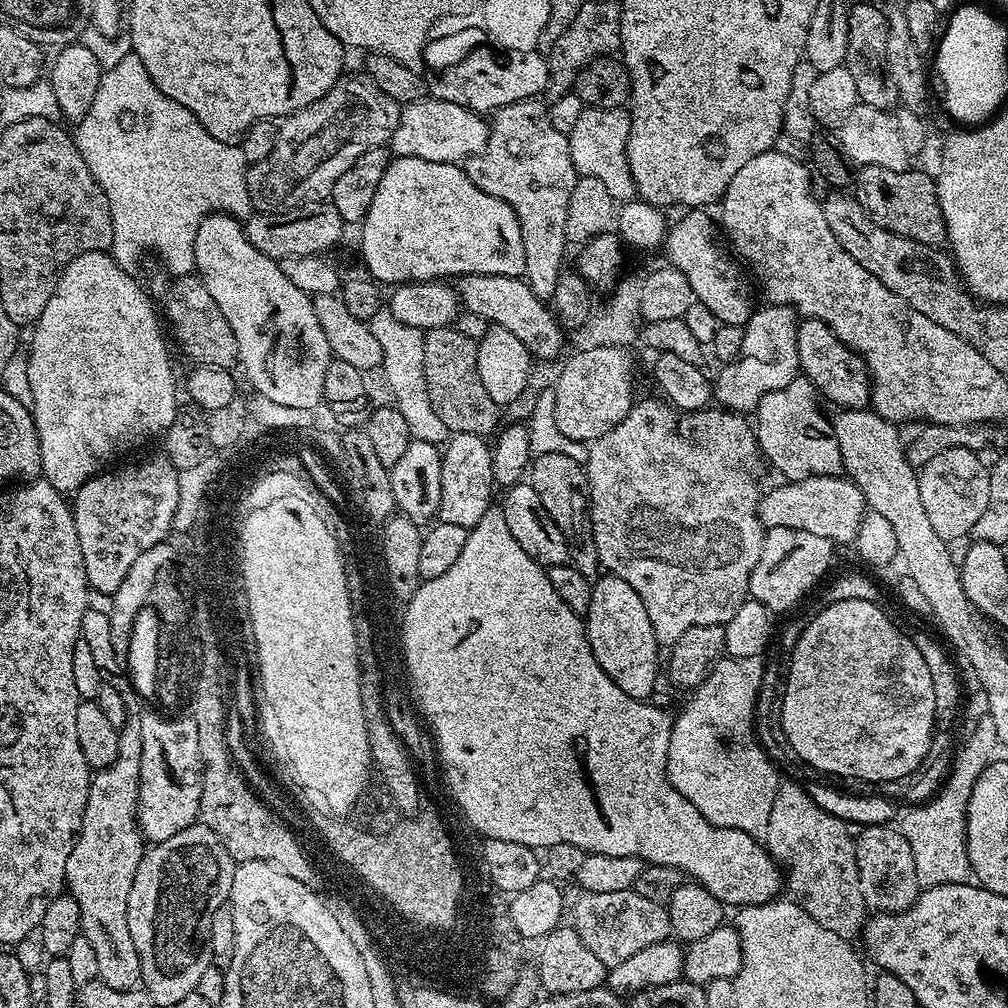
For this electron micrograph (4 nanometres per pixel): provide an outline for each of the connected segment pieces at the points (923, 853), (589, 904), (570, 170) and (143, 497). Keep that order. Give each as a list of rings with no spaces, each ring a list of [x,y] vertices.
[[[988,715],[981,718],[974,732],[963,738],[962,746],[955,749],[951,767],[946,779],[931,798],[909,807],[904,817],[899,817],[900,833],[910,842],[914,853],[914,870],[918,870],[918,882],[924,888],[942,884],[966,884],[973,879],[970,858],[966,850],[966,806],[974,790],[974,782],[982,770],[993,759],[1000,739],[994,730],[994,718]]]
[[[635,890],[580,894],[570,904],[570,927],[576,931],[578,938],[582,938],[582,942],[586,942],[587,948],[598,957],[598,962],[602,962],[605,969],[618,966],[618,962],[626,962],[626,958],[638,954],[638,950],[646,950],[646,946],[654,946],[654,942],[662,942],[672,936],[667,907],[649,902]]]
[[[533,98],[508,104],[496,109],[488,125],[488,145],[478,156],[470,156],[466,161],[466,171],[470,182],[486,194],[506,202],[520,223],[522,250],[526,254],[523,279],[527,280],[530,290],[542,301],[551,301],[554,288],[562,271],[560,263],[564,260],[564,244],[569,243],[566,234],[566,206],[570,206],[570,190],[574,190],[578,179],[574,162],[570,158],[568,133],[554,130],[550,122],[548,104],[543,99]]]
[[[163,454],[152,456],[149,460],[140,460],[137,464],[123,464],[109,467],[98,476],[91,476],[82,487],[76,489],[71,501],[74,526],[78,529],[78,546],[82,546],[82,562],[86,566],[88,587],[93,593],[101,592],[104,598],[111,597],[112,593],[118,590],[118,586],[122,586],[130,566],[134,566],[141,554],[150,550],[150,546],[165,543],[169,539],[168,535],[173,535],[178,494],[182,487],[179,471]]]

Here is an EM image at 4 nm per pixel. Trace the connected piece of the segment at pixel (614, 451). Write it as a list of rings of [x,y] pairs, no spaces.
[[[663,399],[640,400],[633,403],[632,408],[614,426],[614,430],[606,430],[602,438],[591,441],[588,450],[586,471],[588,474],[588,502],[590,505],[590,544],[596,547],[596,556],[600,559],[603,571],[610,576],[622,578],[622,582],[630,582],[630,586],[642,598],[642,606],[646,606],[646,614],[650,617],[650,626],[654,626],[654,638],[661,646],[671,646],[694,626],[728,625],[730,618],[738,614],[738,606],[749,599],[748,583],[754,566],[758,566],[758,558],[762,554],[762,542],[766,531],[760,520],[760,464],[762,457],[756,444],[756,433],[753,425],[748,424],[743,415],[729,412],[719,406],[700,408],[697,412],[681,412]]]

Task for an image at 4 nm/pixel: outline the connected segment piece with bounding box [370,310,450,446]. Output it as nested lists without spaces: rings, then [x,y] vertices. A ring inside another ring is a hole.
[[[388,310],[374,314],[370,327],[374,338],[378,338],[384,351],[382,373],[384,372],[385,378],[388,379],[388,388],[393,396],[391,399],[402,418],[406,418],[412,439],[437,446],[443,445],[449,439],[450,433],[442,418],[438,418],[428,397],[428,387],[424,381],[424,332],[398,322]]]

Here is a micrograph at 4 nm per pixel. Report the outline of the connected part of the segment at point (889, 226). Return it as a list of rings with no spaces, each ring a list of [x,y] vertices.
[[[863,166],[854,176],[854,195],[875,224],[894,234],[933,246],[947,241],[946,222],[942,218],[942,206],[938,206],[936,182],[931,175],[915,170],[886,170],[886,166]]]

